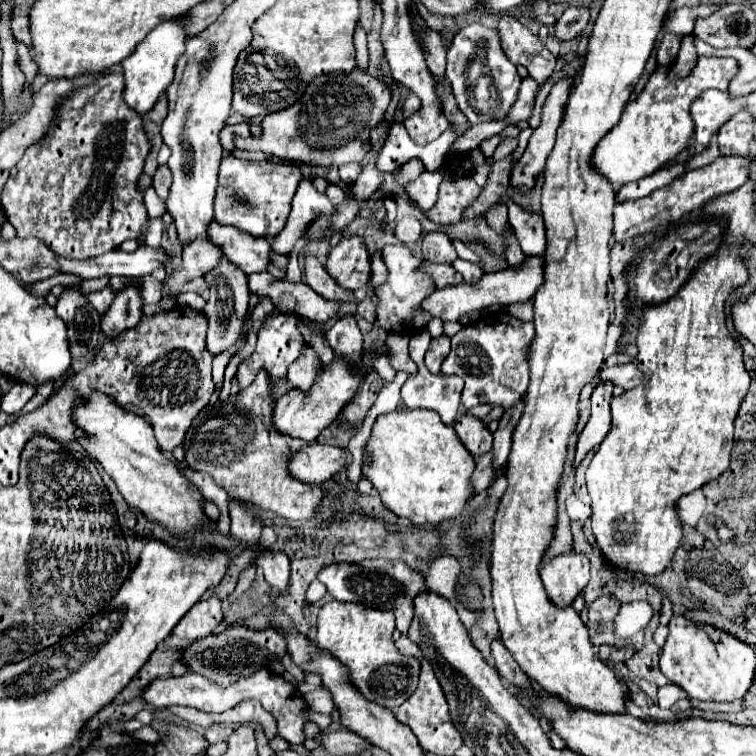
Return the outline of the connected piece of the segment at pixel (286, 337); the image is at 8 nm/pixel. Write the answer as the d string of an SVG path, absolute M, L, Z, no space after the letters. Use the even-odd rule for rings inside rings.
M275 313L275 315L267 317L267 319L263 321L263 325L261 325L259 335L257 335L257 347L255 347L253 355L247 357L247 359L239 365L239 369L237 369L239 389L245 389L245 387L255 379L255 375L257 375L261 369L267 369L267 371L269 371L269 379L271 379L273 395L275 395L275 397L281 397L283 393L287 393L287 367L299 357L303 345L305 345L305 339L299 335L295 315L281 315L281 313Z

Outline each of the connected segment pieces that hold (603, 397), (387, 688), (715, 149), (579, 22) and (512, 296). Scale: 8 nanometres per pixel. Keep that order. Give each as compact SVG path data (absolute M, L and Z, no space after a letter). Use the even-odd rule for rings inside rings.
M603 381L595 387L591 395L591 419L587 421L585 429L579 435L577 443L577 455L573 467L579 467L581 459L589 449L597 449L597 445L603 441L603 437L609 433L611 427L611 411L609 401L613 397L613 385L609 381Z
M327 601L317 617L317 645L351 669L351 681L373 703L395 709L417 689L421 663L415 657L399 653L393 641L395 617L389 611L365 607L359 603Z
M715 134L709 145L707 146L709 149L705 149L702 153L692 157L687 161L687 170L694 170L709 163L712 163L717 157L720 155L717 134Z
M569 7L555 23L553 37L561 43L567 39L573 39L575 35L579 35L587 27L587 23L589 23L589 9L587 7Z
M543 255L527 257L523 267L517 267L517 269L507 267L507 269L501 269L497 273L485 273L473 285L461 281L459 285L435 289L421 303L421 309L427 311L429 315L439 317L441 321L459 321L465 313L471 313L471 311L479 311L479 309L493 307L493 305L509 305L509 303L517 303L517 301L527 301L535 295L535 291L539 289L541 283L543 283Z

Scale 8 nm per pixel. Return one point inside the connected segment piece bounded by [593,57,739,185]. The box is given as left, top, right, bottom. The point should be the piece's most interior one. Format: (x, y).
(656, 126)

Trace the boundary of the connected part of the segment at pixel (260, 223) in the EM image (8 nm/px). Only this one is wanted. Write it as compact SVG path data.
M227 155L219 169L219 187L214 201L214 219L221 225L233 225L255 237L275 237L287 223L291 199L301 181L299 165L253 163Z

